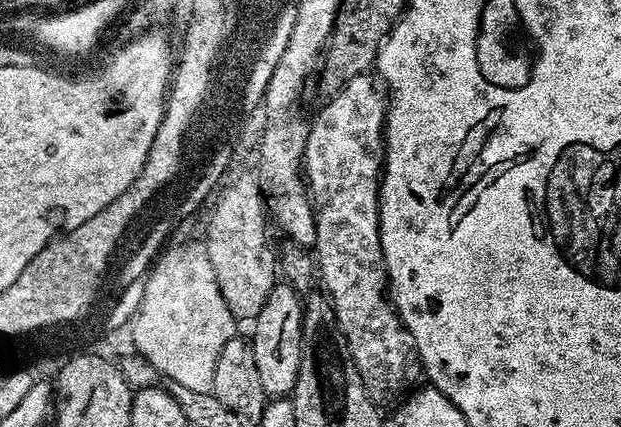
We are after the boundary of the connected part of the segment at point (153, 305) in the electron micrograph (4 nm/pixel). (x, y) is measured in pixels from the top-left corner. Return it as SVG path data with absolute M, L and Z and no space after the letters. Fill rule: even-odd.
M197 242L190 248L173 248L167 252L152 265L153 273L149 281L143 284L142 302L131 320L133 344L137 347L134 349L136 355L144 358L164 379L166 376L169 382L187 386L187 390L192 392L212 392L219 354L228 340L235 336L239 324L227 302L223 302L223 294L219 290L219 282L215 282L215 270L211 266L211 258L205 253L204 243Z

